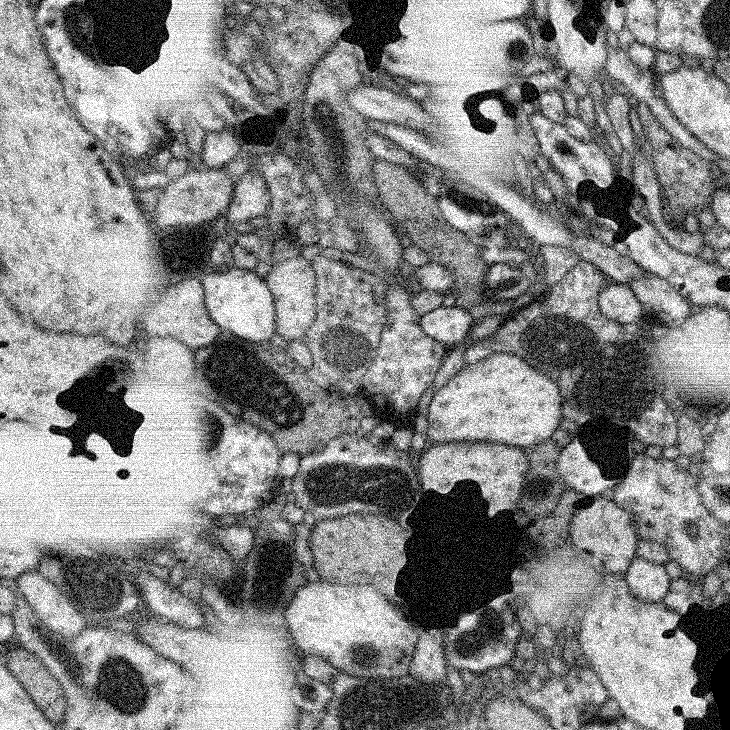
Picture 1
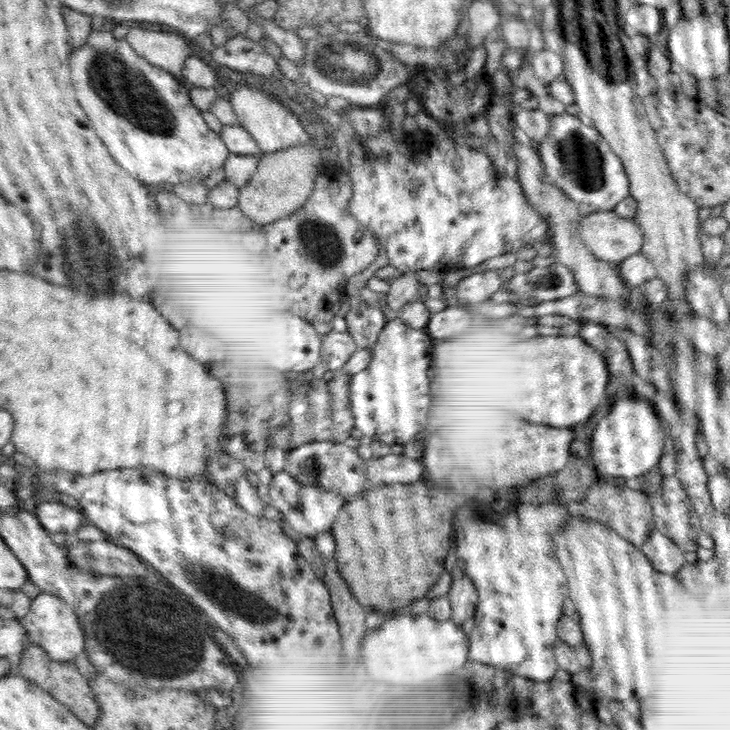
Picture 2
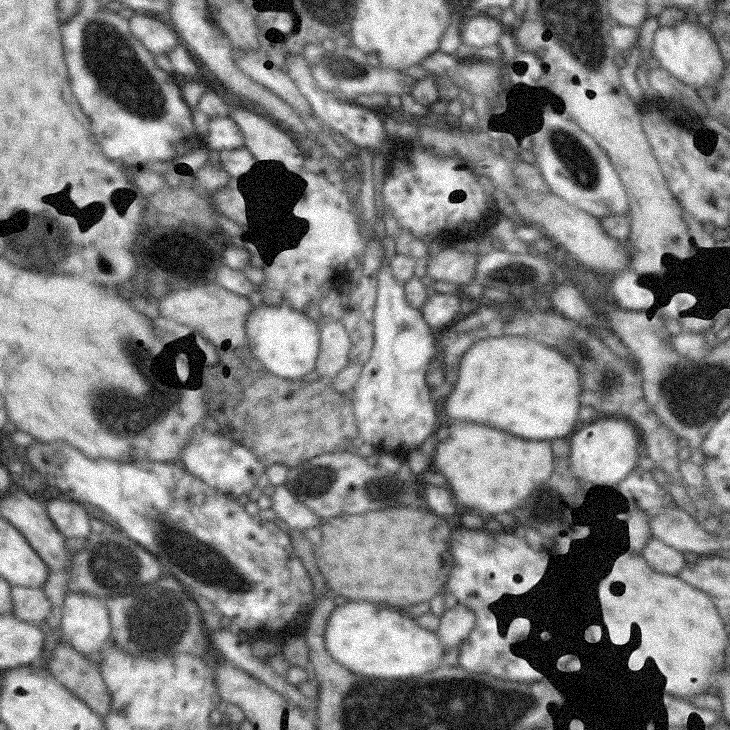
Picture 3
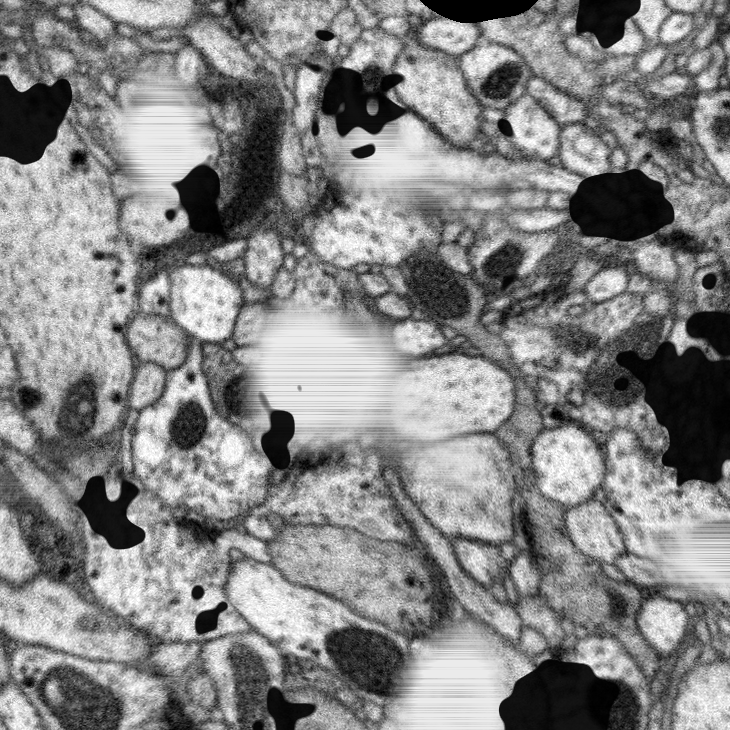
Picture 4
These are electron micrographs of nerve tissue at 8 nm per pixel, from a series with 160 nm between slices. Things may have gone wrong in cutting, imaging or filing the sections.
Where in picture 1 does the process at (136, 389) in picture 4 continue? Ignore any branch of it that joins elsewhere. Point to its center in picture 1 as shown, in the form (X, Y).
(171, 363)

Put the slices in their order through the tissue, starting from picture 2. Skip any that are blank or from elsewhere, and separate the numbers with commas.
2, 3, 1, 4

